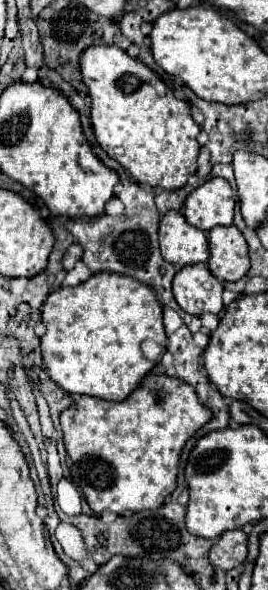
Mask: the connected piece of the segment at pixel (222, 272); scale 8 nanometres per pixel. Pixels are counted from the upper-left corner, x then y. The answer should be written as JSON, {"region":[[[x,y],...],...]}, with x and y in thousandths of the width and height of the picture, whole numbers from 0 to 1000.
{"region":[[[873,380],[806,383],[799,390],[784,390],[776,420],[784,437],[769,451],[813,475],[881,478],[925,461],[933,454],[925,417],[903,393]]]}

